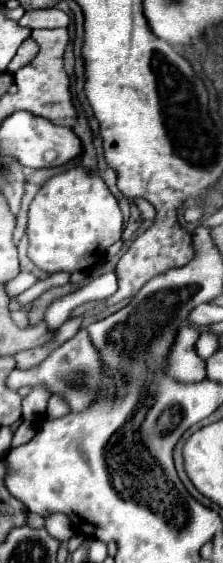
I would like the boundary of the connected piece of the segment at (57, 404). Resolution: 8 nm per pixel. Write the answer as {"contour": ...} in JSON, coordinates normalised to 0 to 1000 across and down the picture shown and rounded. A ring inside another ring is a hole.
{"contour":[[[233,700],[224,714],[215,714],[215,739],[224,742],[269,742],[305,732],[314,732],[314,721],[296,718],[296,710],[278,710],[260,700]]]}

